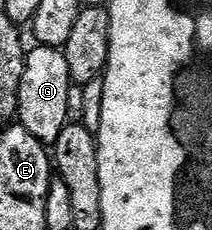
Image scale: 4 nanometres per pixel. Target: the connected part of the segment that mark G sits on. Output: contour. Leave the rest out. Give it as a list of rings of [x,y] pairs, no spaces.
[[[40,45],[33,53],[31,50],[24,63],[24,78],[20,80],[19,124],[42,144],[55,146],[56,140],[70,123],[68,108],[72,105],[72,89],[74,90],[74,82],[70,63],[59,48]]]

